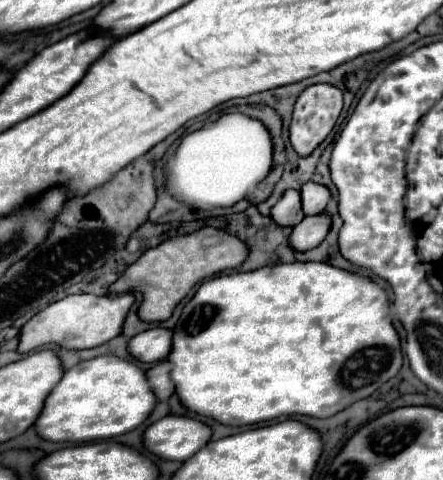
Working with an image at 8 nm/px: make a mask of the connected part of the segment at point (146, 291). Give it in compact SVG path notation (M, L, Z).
M206 226L198 232L168 238L156 248L146 250L134 264L130 264L122 276L108 288L112 294L126 292L142 292L142 304L138 308L138 316L144 322L164 322L172 316L176 304L202 280L238 268L248 256L248 248L242 240L232 236L230 232Z

